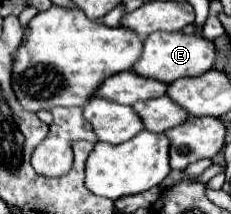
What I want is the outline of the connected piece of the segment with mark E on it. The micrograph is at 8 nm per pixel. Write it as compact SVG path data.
M183 31L179 33L153 33L145 39L143 43L143 53L133 65L133 73L147 77L147 79L157 79L161 83L173 83L175 79L181 77L195 77L211 69L215 61L215 47L213 41L207 41L205 37L197 35L185 35Z

